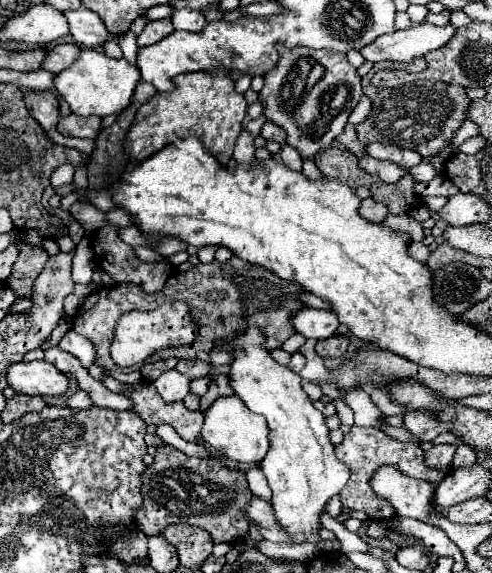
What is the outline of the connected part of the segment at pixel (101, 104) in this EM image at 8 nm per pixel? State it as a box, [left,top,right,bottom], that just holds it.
[54,49,140,117]

